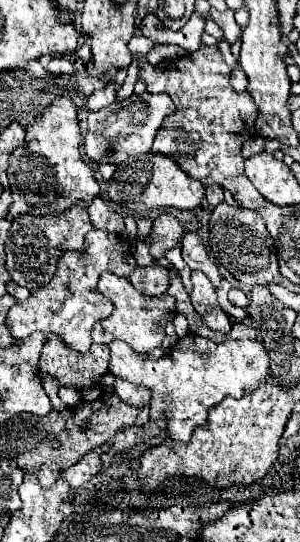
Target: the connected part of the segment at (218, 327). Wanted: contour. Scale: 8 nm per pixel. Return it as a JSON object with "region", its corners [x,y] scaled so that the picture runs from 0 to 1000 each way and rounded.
{"region":[[[640,500],[640,522],[647,522],[647,537],[633,541],[633,552],[640,552],[647,570],[673,585],[680,600],[700,603],[707,611],[767,614],[767,607],[773,607],[767,592],[760,592],[753,577],[740,574],[740,566],[727,563],[720,537],[713,537],[700,515],[673,500]]]}

